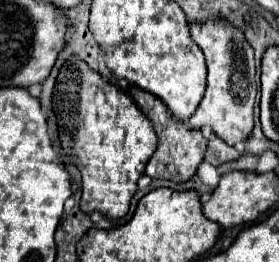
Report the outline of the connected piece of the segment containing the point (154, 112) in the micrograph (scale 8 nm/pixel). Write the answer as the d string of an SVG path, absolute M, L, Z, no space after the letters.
M131 85L127 89L127 93L135 101L135 105L141 109L141 113L147 119L151 119L153 129L157 133L157 149L147 163L145 175L149 175L151 179L167 179L167 181L175 181L175 183L189 181L195 175L199 163L203 161L205 147L207 147L207 141L201 135L201 131L191 131L191 129L187 129L187 125L183 121L177 121L171 115L167 115L169 113L167 107L163 103L159 103L159 99L155 95L151 95L151 93L135 87L135 85Z

